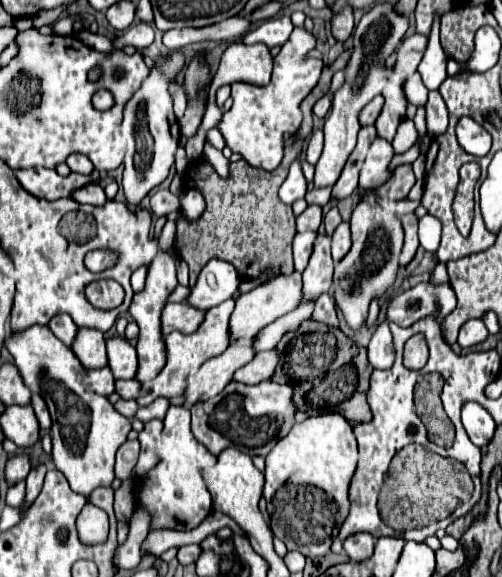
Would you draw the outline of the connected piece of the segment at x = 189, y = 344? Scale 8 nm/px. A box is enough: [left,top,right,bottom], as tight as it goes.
[136,300,234,407]

